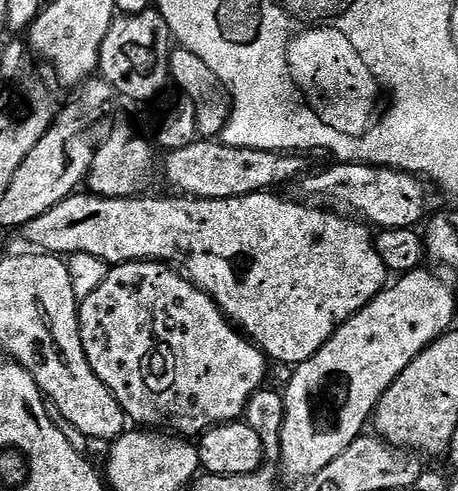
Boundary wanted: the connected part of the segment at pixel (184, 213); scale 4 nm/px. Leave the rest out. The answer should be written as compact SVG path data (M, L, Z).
M77 191L68 197L58 207L46 211L46 215L38 215L30 223L26 223L22 230L22 236L29 241L31 248L53 255L71 255L85 253L100 257L109 266L124 265L128 261L158 261L171 263L179 267L199 289L211 295L216 306L224 313L224 316L239 327L255 344L264 350L265 354L273 362L281 361L287 367L295 367L306 363L336 334L344 322L349 321L355 313L362 311L371 301L386 288L390 281L389 269L382 261L379 251L376 250L373 230L361 220L348 215L341 215L336 211L329 211L324 207L311 209L308 205L299 205L296 201L287 201L279 197L279 192L265 191L251 193L245 197L231 197L230 199L203 200L198 197L187 195L175 195L176 197L152 197L156 195L141 195L138 197L97 197L91 191Z

